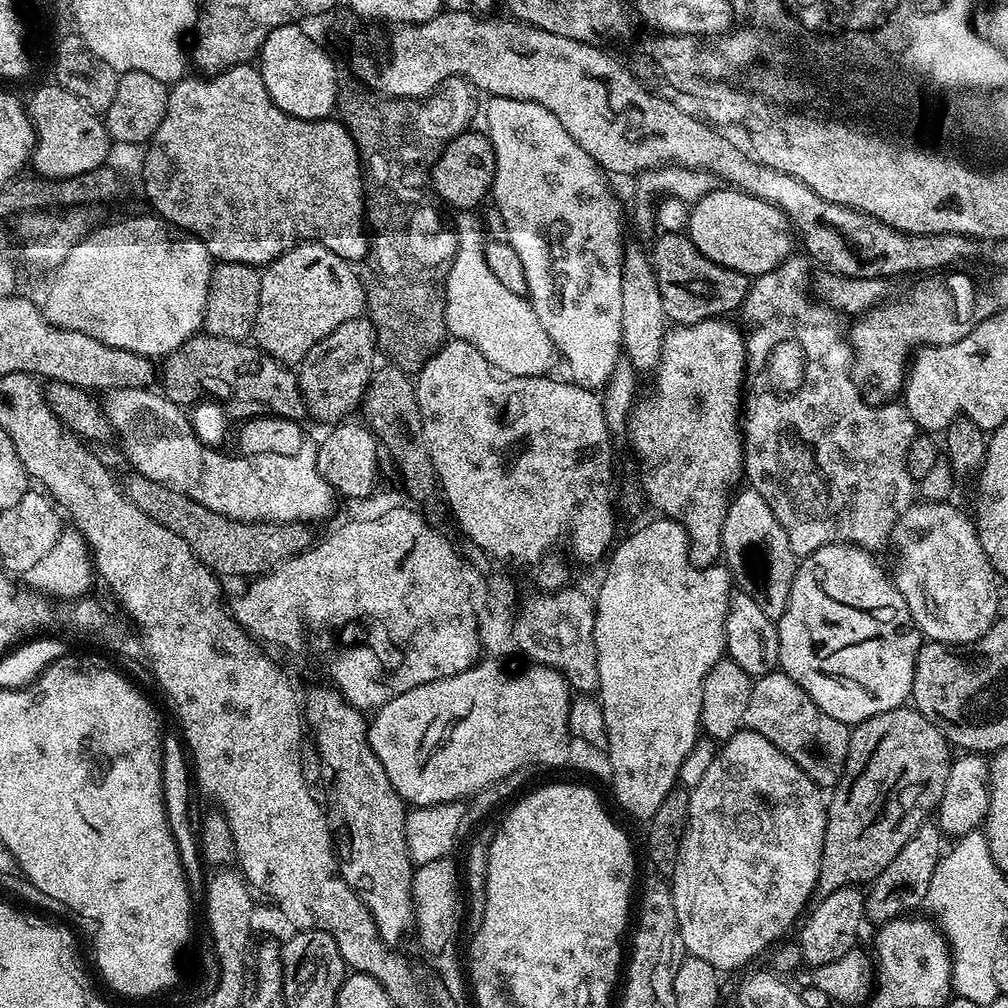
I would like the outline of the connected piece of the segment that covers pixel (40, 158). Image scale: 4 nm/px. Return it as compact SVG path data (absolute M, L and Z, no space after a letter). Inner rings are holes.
M49 82L33 94L26 107L32 118L32 127L36 130L36 147L32 149L30 164L39 175L47 180L61 180L105 167L110 137L103 119L91 112L81 100L74 98L70 90Z

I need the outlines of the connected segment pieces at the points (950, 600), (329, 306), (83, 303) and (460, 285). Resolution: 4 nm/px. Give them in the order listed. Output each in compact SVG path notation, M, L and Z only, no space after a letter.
M913 502L909 504L908 508L898 518L898 522L894 526L890 537L891 543L896 543L896 576L894 572L894 583L902 594L902 598L906 602L906 606L912 615L912 621L916 623L917 628L929 641L937 644L946 644L949 646L971 646L980 640L986 634L986 630L990 630L990 626L996 623L998 619L998 611L996 612L996 580L998 581L998 574L992 568L990 558L986 558L986 550L982 550L982 542L976 533L976 525L973 517L968 516L964 512L959 512L958 509L952 505L952 502Z
M298 242L288 252L283 252L260 272L260 305L256 315L254 340L260 351L267 352L273 359L285 366L296 366L322 338L334 334L342 322L350 322L354 318L365 315L366 284L356 277L351 263L338 254L326 250L315 242Z
M155 214L148 216L136 216L133 220L124 220L121 224L112 224L109 228L93 231L91 234L79 240L76 245L69 250L63 262L54 269L56 276L52 280L52 285L48 288L48 293L44 296L42 303L42 315L53 328L65 328L86 334L106 346L114 346L122 350L130 350L134 354L142 354L153 358L166 358L174 350L178 350L194 334L201 331L204 322L204 307L206 306L206 294L208 293L208 283L210 274L214 267L214 261L208 255L206 246L201 240L197 240L191 234L185 234L178 228L173 228L171 224L160 219Z
M464 210L454 223L456 231L456 257L450 266L448 281L444 287L444 321L448 327L448 336L470 342L490 362L497 373L505 376L542 376L549 371L552 359L557 359L556 347L552 345L552 339L542 330L542 322L538 322L538 314L534 314L531 303L525 297L513 294L506 290L494 274L490 274L490 266L486 266L486 254L484 245L486 243L482 224L476 220L471 211Z

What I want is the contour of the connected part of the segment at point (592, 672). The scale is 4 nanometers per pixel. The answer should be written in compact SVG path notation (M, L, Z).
M567 587L551 594L539 590L533 593L533 596L519 601L518 615L510 625L513 642L528 655L529 661L558 669L568 681L568 687L577 693L595 693L600 683L596 651L592 641L595 604L578 589Z

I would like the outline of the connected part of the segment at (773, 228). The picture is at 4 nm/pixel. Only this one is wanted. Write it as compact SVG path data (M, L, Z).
M731 186L720 187L691 205L686 234L694 246L723 268L738 270L749 278L785 263L791 257L788 255L792 252L792 240L794 244L794 229L783 210Z

